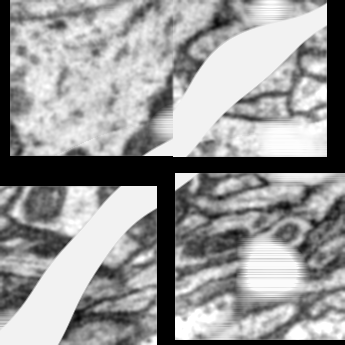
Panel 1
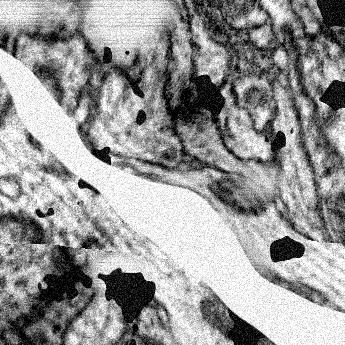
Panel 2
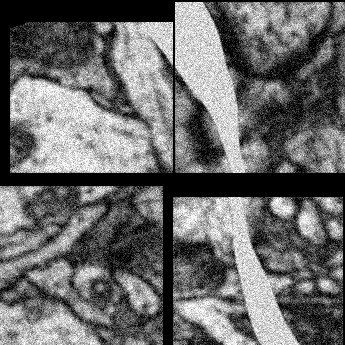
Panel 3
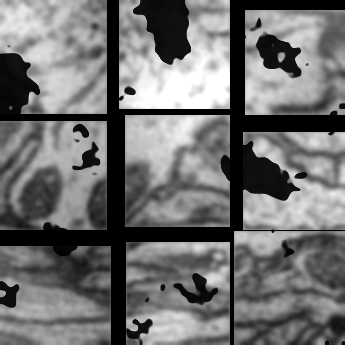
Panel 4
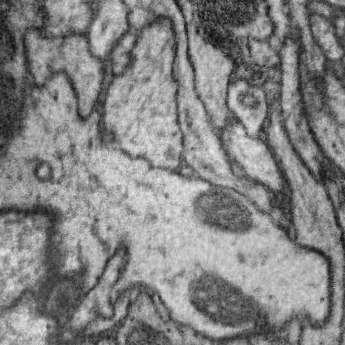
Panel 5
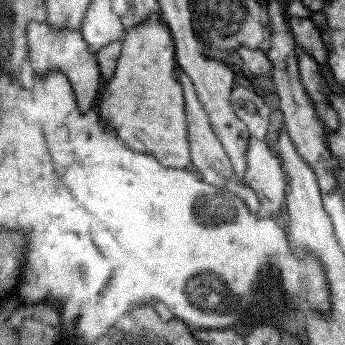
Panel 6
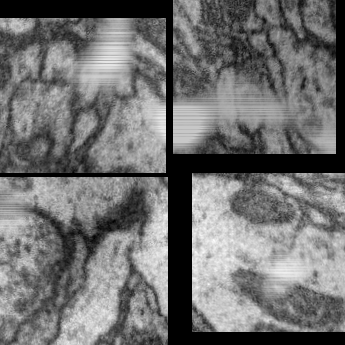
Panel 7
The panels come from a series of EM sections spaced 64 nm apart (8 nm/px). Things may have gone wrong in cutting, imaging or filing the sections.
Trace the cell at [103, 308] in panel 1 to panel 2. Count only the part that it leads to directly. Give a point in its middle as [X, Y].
[247, 145]

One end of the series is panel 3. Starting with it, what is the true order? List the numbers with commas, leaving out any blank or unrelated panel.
3, 7, 2, 5, 6, 4, 1

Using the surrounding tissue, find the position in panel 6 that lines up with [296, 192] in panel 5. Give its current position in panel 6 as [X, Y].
[291, 180]

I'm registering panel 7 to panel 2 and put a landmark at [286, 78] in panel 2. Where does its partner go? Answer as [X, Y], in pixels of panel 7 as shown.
[274, 87]

